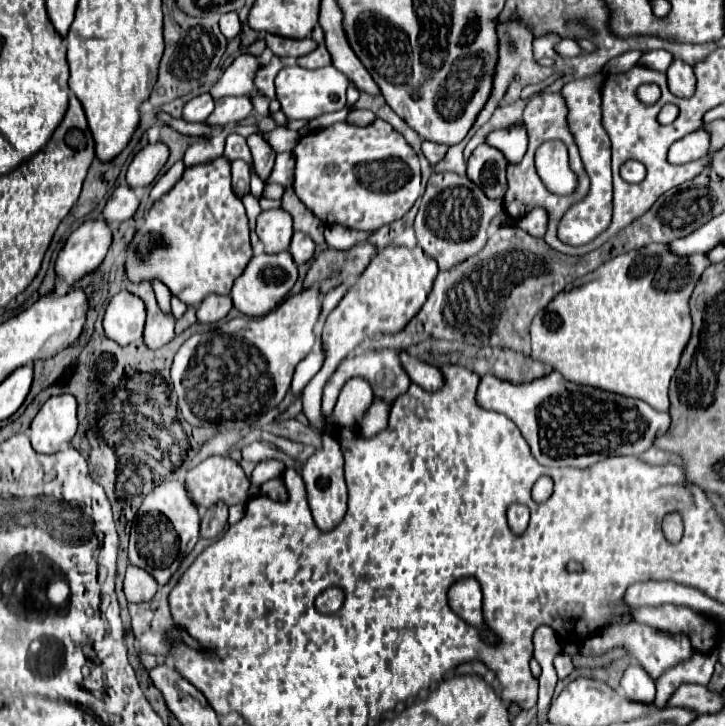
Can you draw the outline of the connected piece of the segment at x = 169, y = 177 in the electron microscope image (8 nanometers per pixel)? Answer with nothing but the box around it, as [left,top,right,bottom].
[151,161,185,201]

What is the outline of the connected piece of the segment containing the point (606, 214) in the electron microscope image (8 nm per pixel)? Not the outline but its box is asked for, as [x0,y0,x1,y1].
[559,72,613,245]

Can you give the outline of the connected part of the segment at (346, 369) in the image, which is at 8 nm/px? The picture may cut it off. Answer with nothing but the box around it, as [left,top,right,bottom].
[323,349,411,417]

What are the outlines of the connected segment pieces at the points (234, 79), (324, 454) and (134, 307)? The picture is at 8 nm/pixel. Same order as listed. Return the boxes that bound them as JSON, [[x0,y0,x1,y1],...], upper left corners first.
[[211,53,269,117],[301,433,347,531],[103,291,145,345]]

